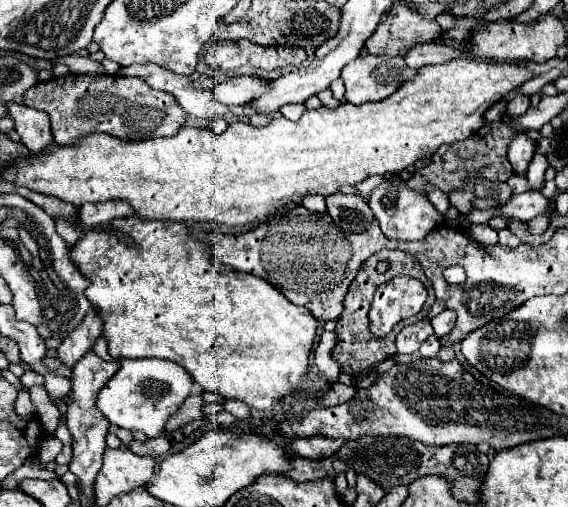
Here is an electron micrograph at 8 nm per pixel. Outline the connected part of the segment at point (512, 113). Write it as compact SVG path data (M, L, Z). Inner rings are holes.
M516 95L510 103L508 103L508 113L506 113L506 121L514 119L514 117L520 117L528 111L530 107L530 97L522 97L522 95Z

